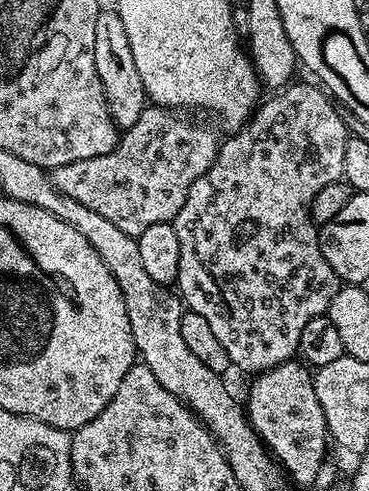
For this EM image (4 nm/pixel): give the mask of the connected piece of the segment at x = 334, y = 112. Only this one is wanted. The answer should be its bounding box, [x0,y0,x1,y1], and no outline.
[173,81,349,376]

